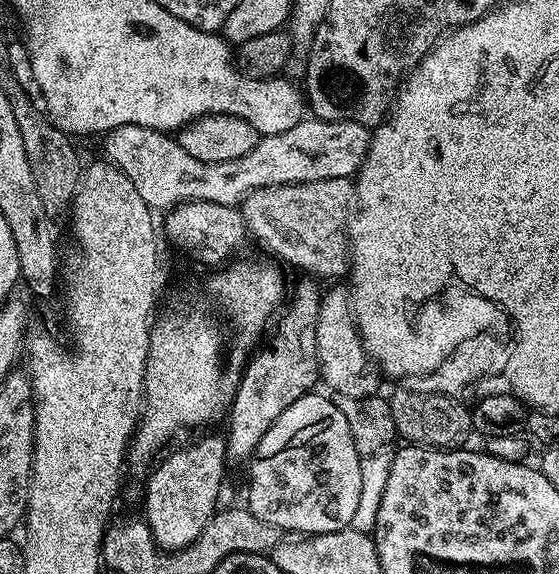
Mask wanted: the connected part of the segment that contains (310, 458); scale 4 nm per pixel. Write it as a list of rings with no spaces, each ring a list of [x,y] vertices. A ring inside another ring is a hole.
[[[320,394],[304,395],[298,401],[294,401],[294,405],[290,405],[290,409],[286,409],[286,413],[282,413],[282,417],[278,417],[278,421],[274,421],[274,425],[270,425],[270,429],[266,429],[266,437],[262,437],[255,455],[250,460],[252,476],[248,479],[248,500],[246,500],[246,506],[248,510],[254,513],[254,517],[279,527],[281,532],[284,533],[321,535],[331,531],[341,531],[341,529],[351,524],[354,517],[354,509],[358,506],[358,497],[362,497],[362,469],[360,468],[362,457],[358,453],[358,449],[354,449],[354,437],[350,437],[350,425],[346,425],[346,417],[342,417],[340,410],[332,404],[331,398],[327,394]]]

